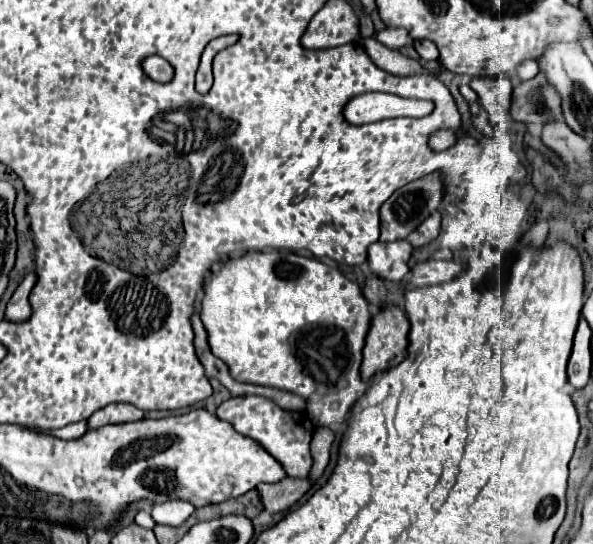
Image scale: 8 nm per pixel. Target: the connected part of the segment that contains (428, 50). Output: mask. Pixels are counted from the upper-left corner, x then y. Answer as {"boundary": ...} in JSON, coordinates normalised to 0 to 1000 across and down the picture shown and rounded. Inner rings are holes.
{"boundary":[[[698,74],[696,85],[712,110],[737,110],[740,105],[735,83],[723,74]]]}

